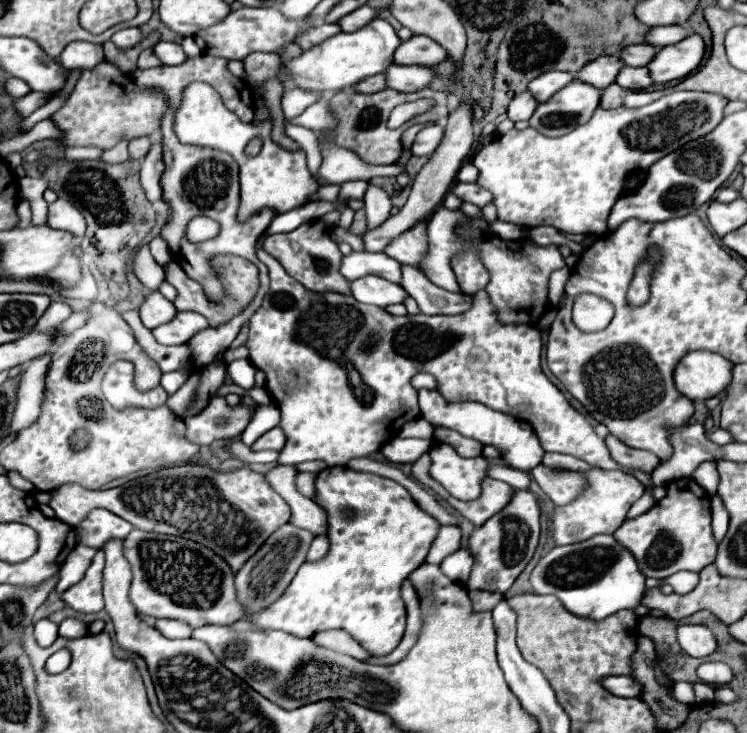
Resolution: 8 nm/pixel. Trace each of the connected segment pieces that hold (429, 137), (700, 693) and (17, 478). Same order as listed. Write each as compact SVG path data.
M428 124L424 130L418 132L418 136L416 136L416 140L414 140L412 148L410 148L412 154L414 156L430 156L438 148L438 144L442 140L442 132L444 132L442 126Z
M696 684L696 702L702 704L702 702L714 702L714 692L716 688L714 686L708 686L708 684Z
M8 472L9 481L12 486L16 486L18 490L31 493L35 488L28 480L24 479L18 472Z

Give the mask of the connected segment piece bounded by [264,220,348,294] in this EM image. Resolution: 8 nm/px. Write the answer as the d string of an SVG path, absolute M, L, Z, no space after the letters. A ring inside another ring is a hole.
M306 222L302 226L298 226L296 230L288 232L288 234L272 234L264 238L264 248L270 248L270 254L284 264L284 270L298 280L304 288L312 290L312 292L342 292L348 294L348 282L344 282L344 278L340 278L338 266L340 266L340 250L338 246L330 240L328 236L328 228L320 222Z

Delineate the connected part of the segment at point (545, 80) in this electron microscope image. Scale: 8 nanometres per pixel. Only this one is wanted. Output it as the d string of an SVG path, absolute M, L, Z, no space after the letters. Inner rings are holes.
M544 72L540 78L534 78L528 84L528 90L534 94L534 98L538 102L546 102L548 98L552 98L558 90L562 90L564 86L568 86L574 80L574 74L568 72Z

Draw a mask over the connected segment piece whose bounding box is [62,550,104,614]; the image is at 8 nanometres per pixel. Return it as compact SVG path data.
M98 550L86 576L68 588L62 594L62 600L74 608L76 612L100 612L104 608L104 598L102 598L102 568L104 568L104 552Z

